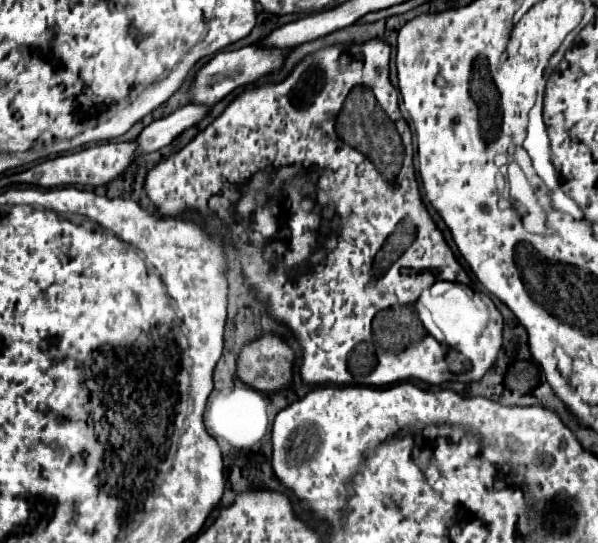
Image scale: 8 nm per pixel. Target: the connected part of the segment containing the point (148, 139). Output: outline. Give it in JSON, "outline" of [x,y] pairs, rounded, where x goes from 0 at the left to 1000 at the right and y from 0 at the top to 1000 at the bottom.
{"outline":[[[318,190],[311,197],[294,201],[288,212],[264,219],[258,227],[251,227],[231,260],[231,282],[251,282],[251,278],[264,278],[278,267],[284,267],[298,249],[304,249],[311,238],[324,234],[328,227],[334,227],[348,208],[355,204],[355,193],[331,193],[331,190]]]}

